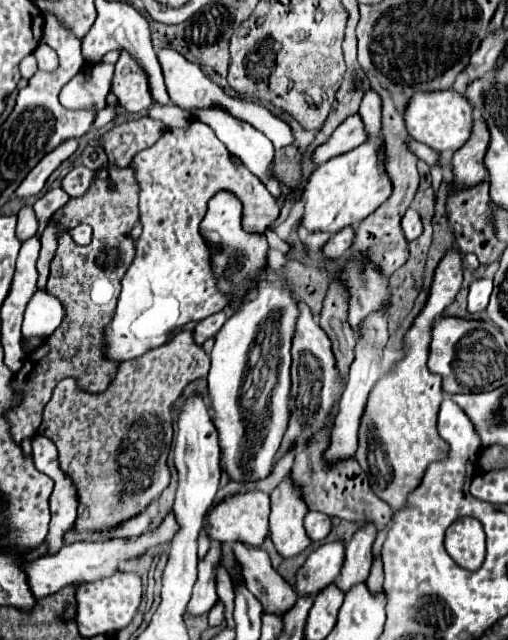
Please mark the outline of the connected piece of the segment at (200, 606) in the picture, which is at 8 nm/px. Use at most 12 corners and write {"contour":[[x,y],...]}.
{"contour":[[220,549],[198,563],[188,615],[204,615],[218,601],[214,567]]}

